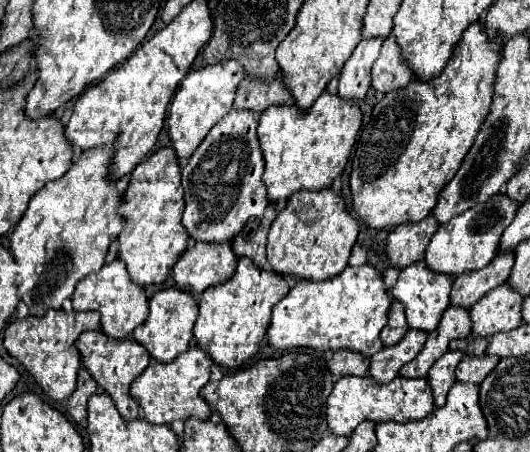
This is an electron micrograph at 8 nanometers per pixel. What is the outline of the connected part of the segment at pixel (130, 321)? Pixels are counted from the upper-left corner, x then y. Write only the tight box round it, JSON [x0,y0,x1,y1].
[72,258,148,338]

